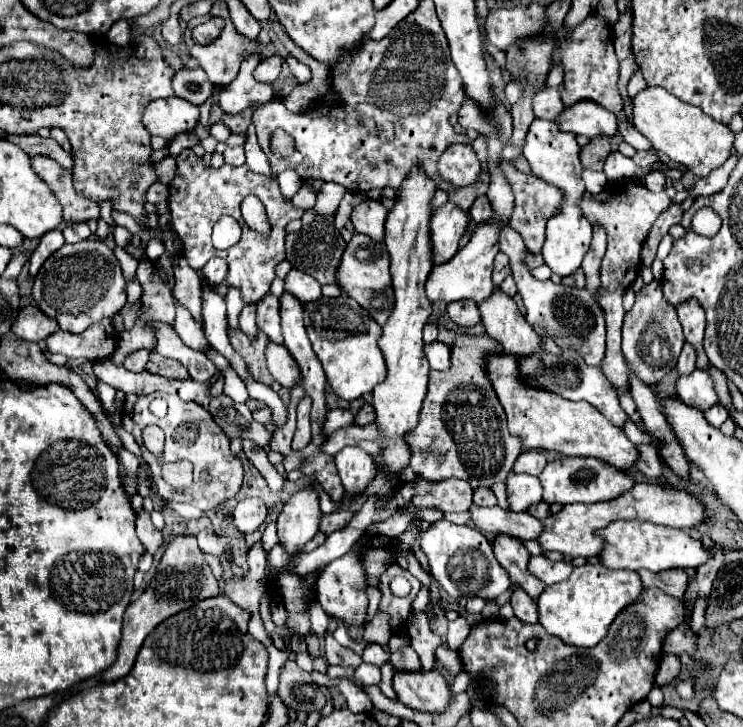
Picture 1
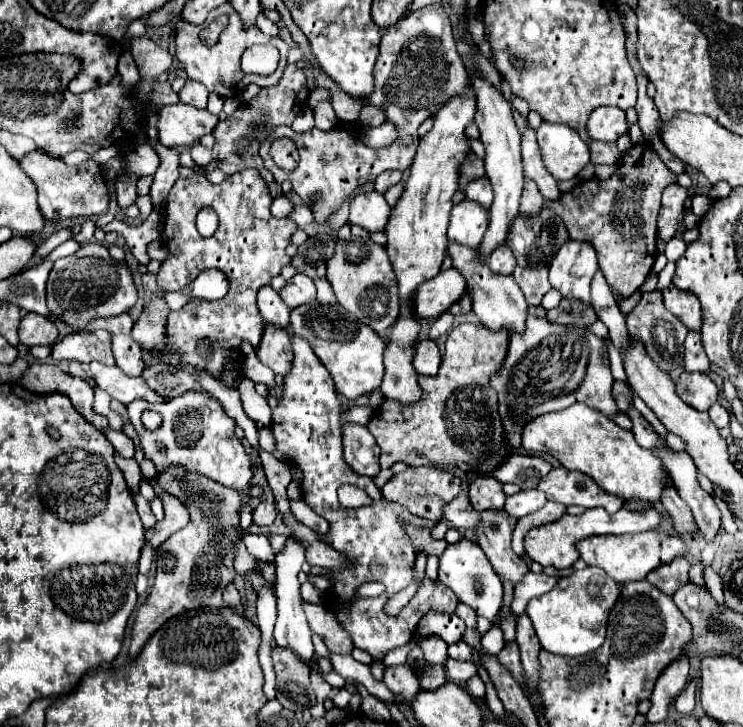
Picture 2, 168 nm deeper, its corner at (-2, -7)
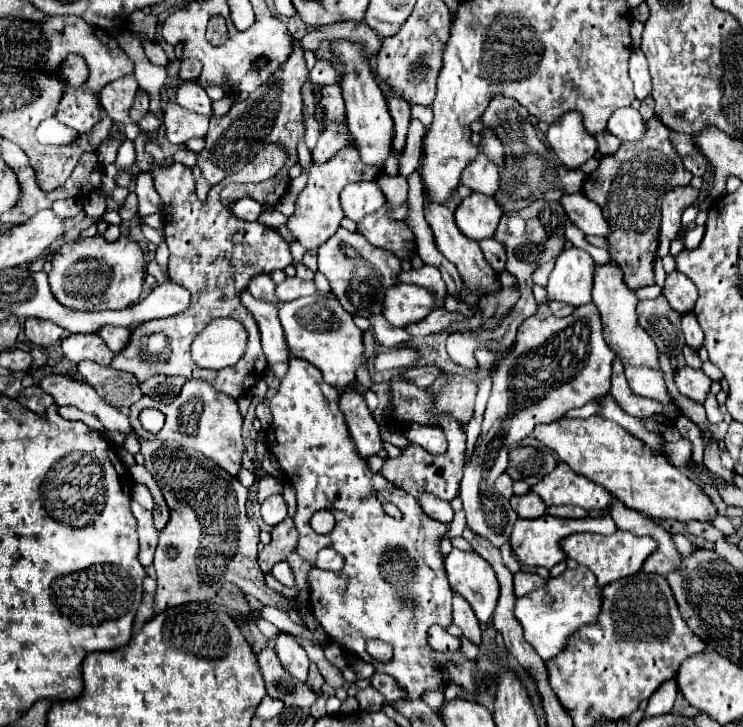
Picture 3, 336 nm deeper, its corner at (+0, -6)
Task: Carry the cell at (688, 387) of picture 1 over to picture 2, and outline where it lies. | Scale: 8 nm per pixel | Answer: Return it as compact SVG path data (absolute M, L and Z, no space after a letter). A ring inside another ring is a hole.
M683 373L677 379L679 397L697 411L707 411L717 401L717 385L705 373Z

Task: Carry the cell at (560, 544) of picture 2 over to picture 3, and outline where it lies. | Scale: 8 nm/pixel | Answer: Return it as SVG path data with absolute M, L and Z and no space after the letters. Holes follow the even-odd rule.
M609 512L601 514L599 518L579 518L579 520L559 520L559 518L553 518L553 516L541 516L541 518L535 518L535 520L521 520L513 526L513 532L511 532L511 546L513 546L513 552L515 556L525 564L525 566L545 566L545 568L553 568L555 564L563 562L567 556L561 548L561 538L567 538L575 532L599 532L599 534L613 534L617 532L617 526L611 518Z

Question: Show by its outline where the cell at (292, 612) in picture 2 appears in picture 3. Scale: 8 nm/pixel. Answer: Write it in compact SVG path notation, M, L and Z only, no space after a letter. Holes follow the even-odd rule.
M279 632L275 638L275 652L283 664L283 668L299 678L301 682L307 680L307 670L309 670L309 658L305 648L297 642L297 638L289 632Z

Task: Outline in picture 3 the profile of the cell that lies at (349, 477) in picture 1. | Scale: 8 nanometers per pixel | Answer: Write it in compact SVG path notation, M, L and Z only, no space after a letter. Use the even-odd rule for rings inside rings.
M353 388L343 390L339 406L341 406L349 434L353 438L355 448L361 454L361 458L369 460L371 456L379 454L379 450L383 448L383 440L379 434L381 428L375 422L375 418L371 416L371 412L367 410L363 396L357 394Z

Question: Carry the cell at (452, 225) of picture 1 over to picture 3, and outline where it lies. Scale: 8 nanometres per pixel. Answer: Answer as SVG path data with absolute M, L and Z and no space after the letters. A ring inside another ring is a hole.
M471 194L457 206L455 222L467 238L479 242L495 234L501 214L503 210L493 198L485 194Z

